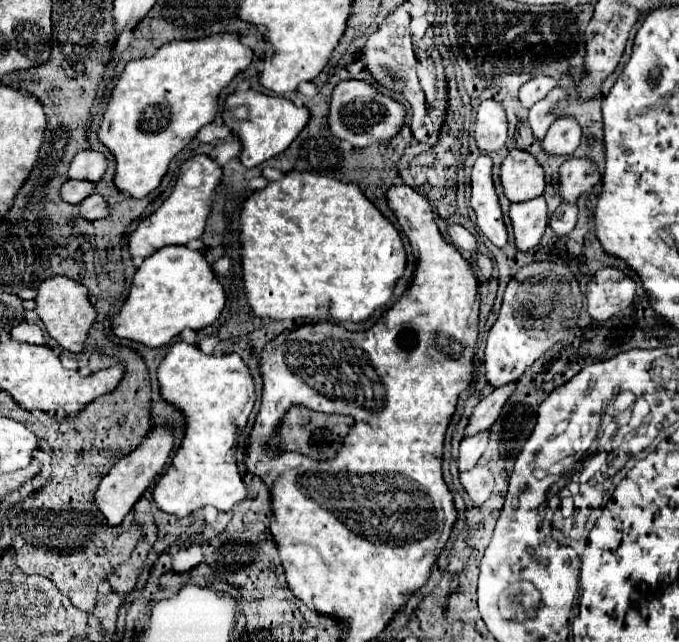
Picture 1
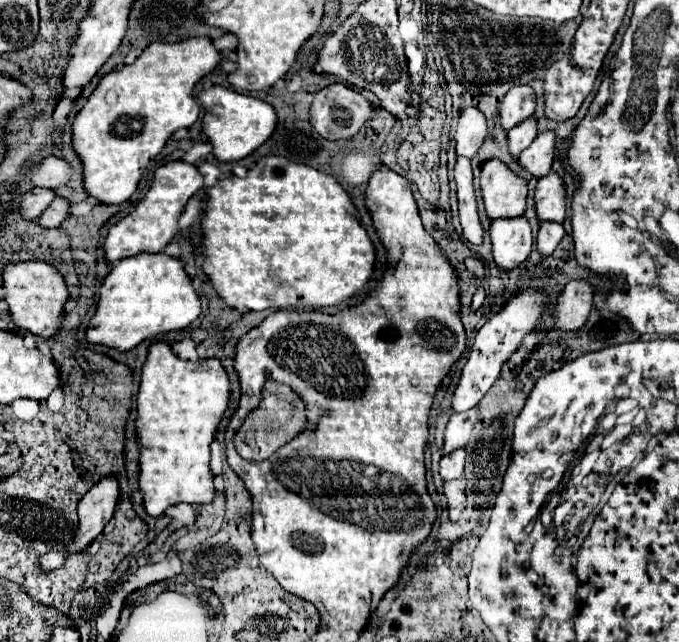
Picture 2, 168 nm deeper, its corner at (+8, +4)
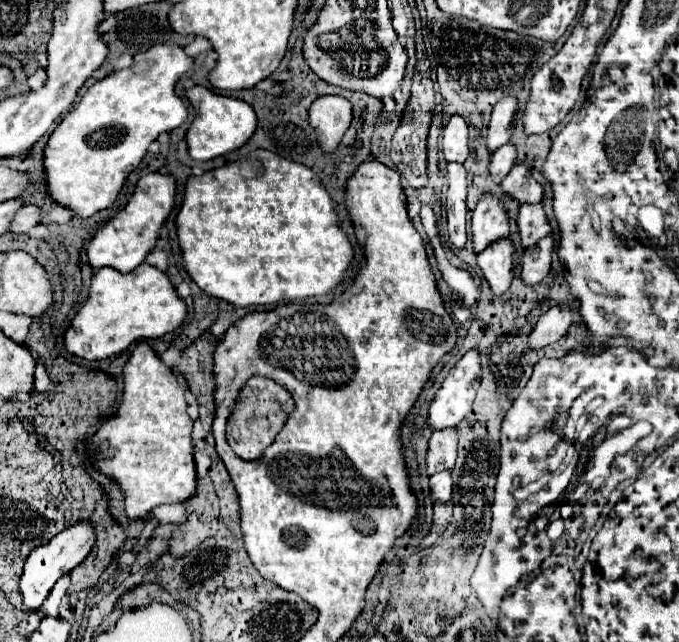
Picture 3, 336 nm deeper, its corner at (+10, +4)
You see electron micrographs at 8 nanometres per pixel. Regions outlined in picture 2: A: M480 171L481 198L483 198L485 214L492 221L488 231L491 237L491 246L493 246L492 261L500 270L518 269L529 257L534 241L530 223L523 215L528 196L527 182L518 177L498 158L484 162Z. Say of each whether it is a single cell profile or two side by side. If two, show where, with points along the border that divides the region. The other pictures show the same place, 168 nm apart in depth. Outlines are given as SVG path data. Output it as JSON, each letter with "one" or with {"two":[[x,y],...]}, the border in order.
{"A":{"two":[[522,215],[498,217],[492,221]]}}

